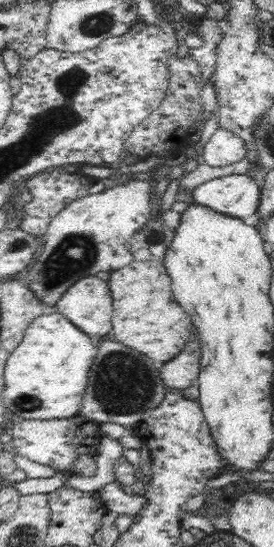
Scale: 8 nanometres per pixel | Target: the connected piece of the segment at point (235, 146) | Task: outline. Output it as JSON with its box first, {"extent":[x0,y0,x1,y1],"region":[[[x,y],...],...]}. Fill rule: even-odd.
{"extent":[202,128,246,168],"region":[[[218,128],[218,130],[204,143],[202,147],[202,159],[206,166],[214,168],[224,167],[238,163],[246,155],[246,144],[236,134]]]}

